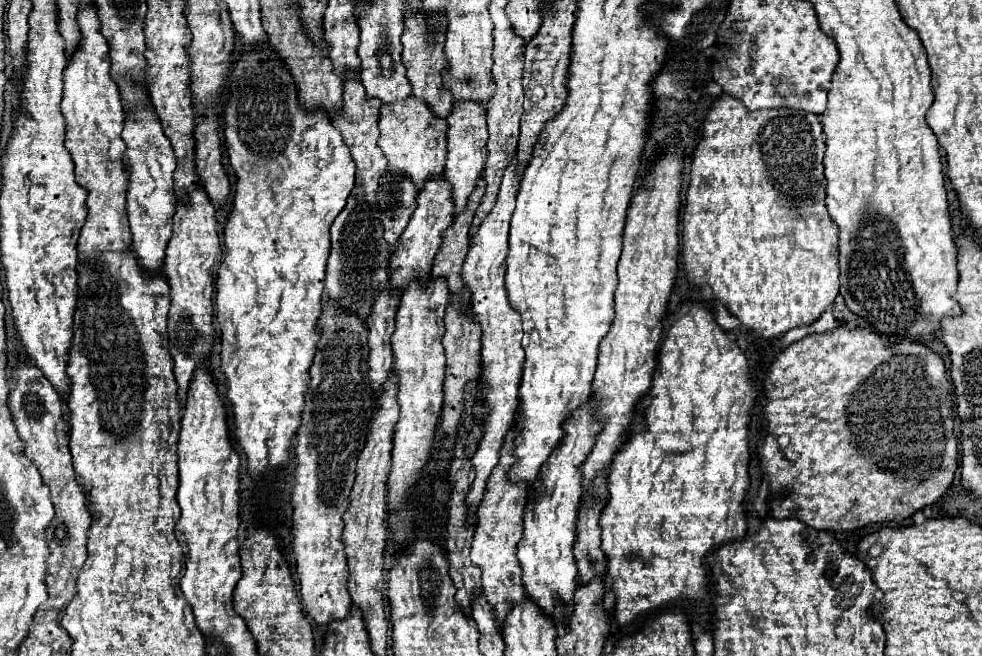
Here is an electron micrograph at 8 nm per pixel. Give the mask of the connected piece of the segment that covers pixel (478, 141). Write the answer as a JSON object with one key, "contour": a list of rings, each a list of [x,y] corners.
{"contour":[[[455,102],[453,110],[447,118],[447,164],[445,164],[445,178],[453,186],[453,196],[455,196],[455,214],[459,214],[465,204],[469,194],[475,188],[475,182],[479,180],[485,158],[487,158],[487,118],[485,118],[485,108],[479,102]]]}

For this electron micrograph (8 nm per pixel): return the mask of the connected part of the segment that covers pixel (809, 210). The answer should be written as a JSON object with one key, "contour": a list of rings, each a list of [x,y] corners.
{"contour":[[[721,94],[715,98],[705,124],[703,124],[703,138],[697,144],[697,150],[693,154],[691,162],[691,174],[689,174],[689,188],[687,188],[687,204],[683,212],[683,264],[687,270],[689,280],[695,286],[709,284],[713,290],[713,296],[741,320],[743,330],[751,330],[753,334],[761,338],[775,338],[791,328],[805,326],[815,322],[827,306],[833,304],[835,296],[839,294],[839,228],[831,220],[827,206],[825,206],[825,174],[823,174],[823,156],[825,156],[825,140],[819,116],[803,110],[791,110],[791,108],[773,108],[773,110],[747,110],[743,102],[729,94]]]}

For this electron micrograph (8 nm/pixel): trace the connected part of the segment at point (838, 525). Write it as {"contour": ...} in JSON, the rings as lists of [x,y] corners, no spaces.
{"contour":[[[839,326],[823,334],[809,334],[803,340],[787,346],[777,356],[765,378],[765,392],[769,400],[765,406],[765,418],[769,422],[769,428],[763,444],[759,446],[759,456],[761,456],[761,470],[769,476],[769,490],[775,496],[771,500],[773,518],[779,520],[797,518],[815,530],[833,530],[833,532],[857,530],[877,522],[891,522],[895,520],[895,516],[897,520],[905,520],[911,518],[917,510],[939,500],[955,478],[957,458],[959,458],[957,436],[955,436],[955,420],[957,420],[955,390],[953,390],[953,382],[947,378],[943,358],[921,342],[913,342],[913,340],[891,342],[885,336],[871,332],[867,328],[849,330],[845,326]]]}

